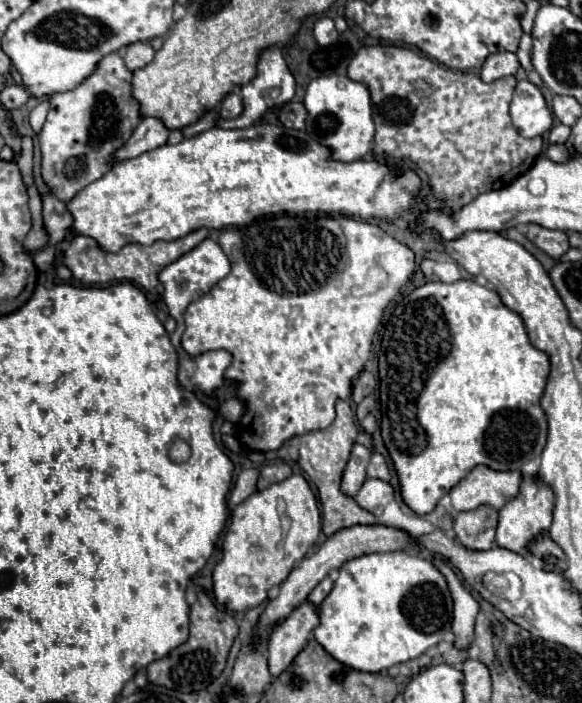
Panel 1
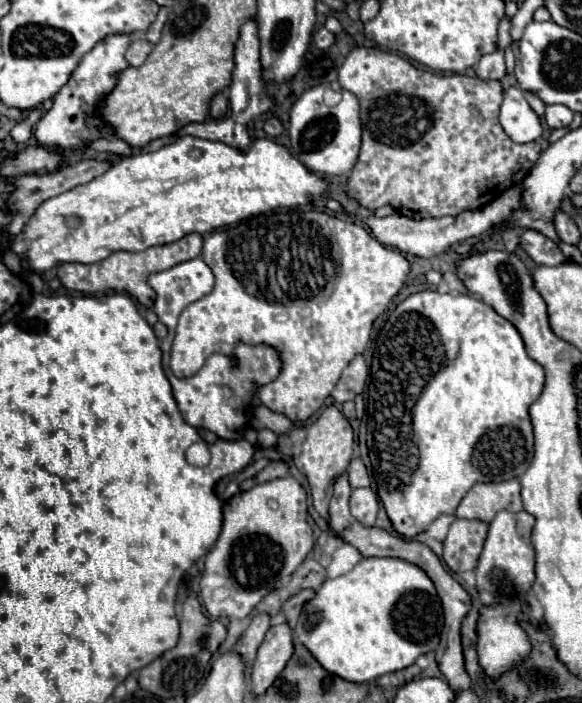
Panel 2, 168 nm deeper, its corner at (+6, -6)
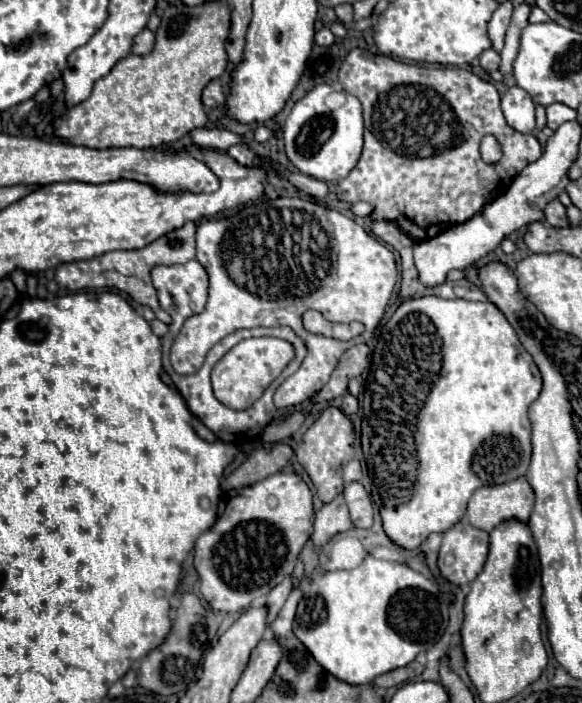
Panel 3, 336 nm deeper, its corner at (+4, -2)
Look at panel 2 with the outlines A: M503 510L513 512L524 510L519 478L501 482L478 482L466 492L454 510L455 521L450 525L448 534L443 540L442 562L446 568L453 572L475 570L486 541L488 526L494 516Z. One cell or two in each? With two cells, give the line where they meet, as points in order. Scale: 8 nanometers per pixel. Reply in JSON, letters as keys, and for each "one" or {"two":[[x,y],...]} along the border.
{"A":{"two":[[455,518],[478,519],[488,524]]}}

